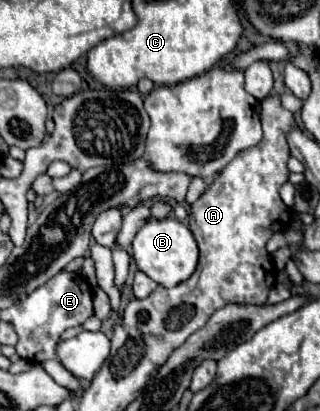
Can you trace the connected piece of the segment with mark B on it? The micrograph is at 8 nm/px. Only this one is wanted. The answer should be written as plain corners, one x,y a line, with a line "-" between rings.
150,219
134,237
132,257
138,269
144,271
158,285
174,287
194,273
198,263
198,245
192,237
192,231
184,223
176,219

